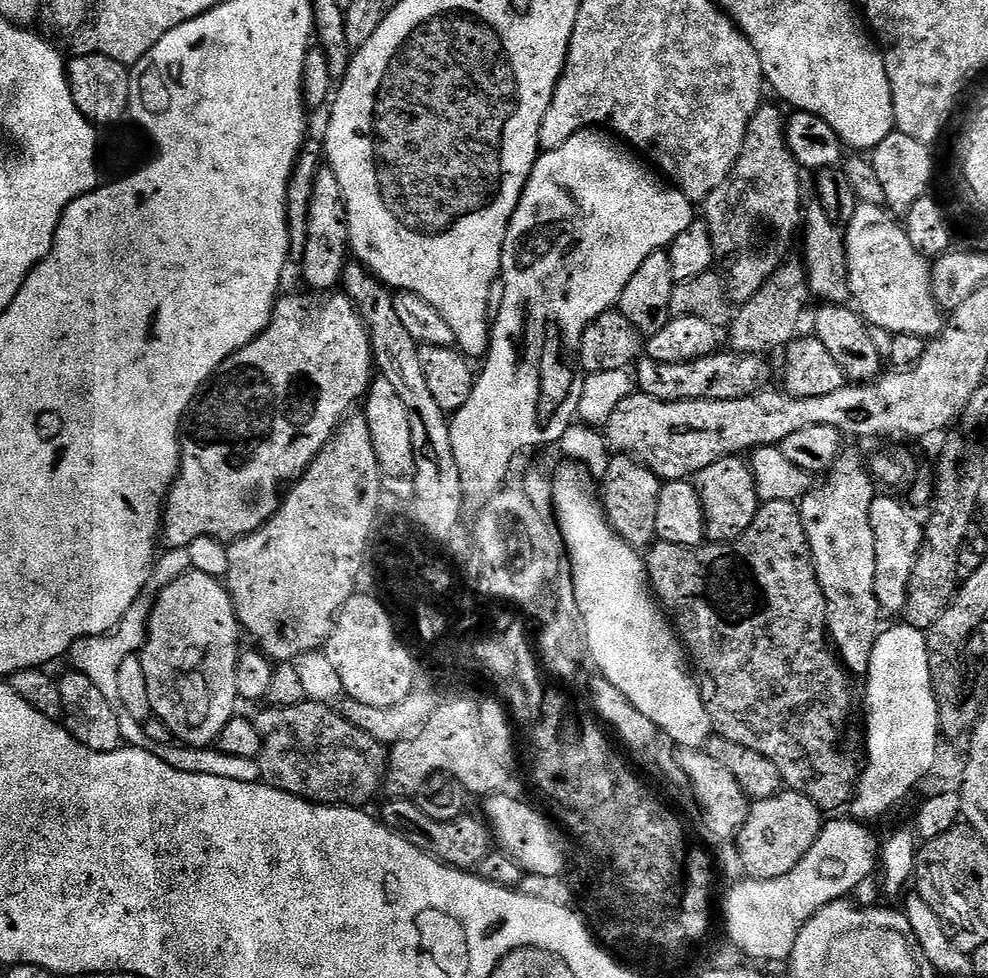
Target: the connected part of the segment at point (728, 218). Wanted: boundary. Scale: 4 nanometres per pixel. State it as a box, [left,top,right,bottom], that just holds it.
[702,103,802,305]

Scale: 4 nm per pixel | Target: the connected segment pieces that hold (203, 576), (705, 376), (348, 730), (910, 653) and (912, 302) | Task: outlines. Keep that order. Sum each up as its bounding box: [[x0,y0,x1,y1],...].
[[138,570,242,746],[634,350,772,402],[254,699,386,806],[850,622,942,820],[844,203,946,338]]

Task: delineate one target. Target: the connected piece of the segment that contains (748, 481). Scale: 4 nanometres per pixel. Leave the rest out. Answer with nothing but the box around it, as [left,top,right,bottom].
[694,455,762,544]

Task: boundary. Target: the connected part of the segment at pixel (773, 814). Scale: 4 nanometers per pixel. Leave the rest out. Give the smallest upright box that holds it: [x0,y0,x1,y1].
[734,790,822,880]

